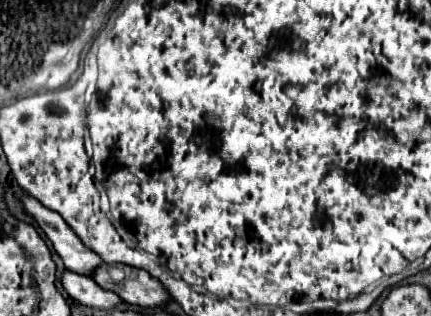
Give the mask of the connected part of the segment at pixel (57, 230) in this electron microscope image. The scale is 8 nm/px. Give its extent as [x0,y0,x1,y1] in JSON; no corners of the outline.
[23,194,103,276]

